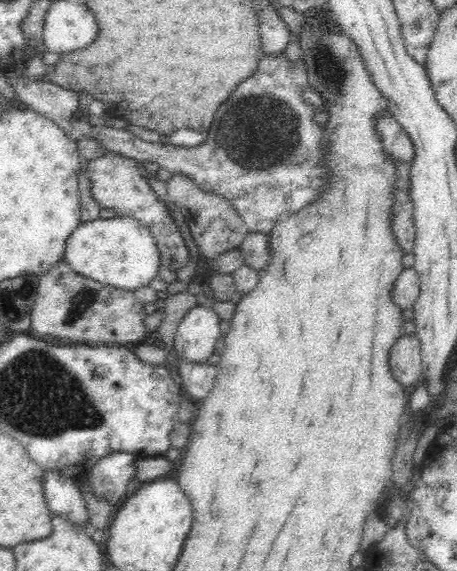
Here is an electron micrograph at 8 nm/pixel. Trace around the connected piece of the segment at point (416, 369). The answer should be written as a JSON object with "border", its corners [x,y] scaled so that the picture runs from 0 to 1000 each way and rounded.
{"border":[[[908,583],[875,588],[847,623],[851,650],[875,676],[908,676],[923,667],[921,597]]]}

